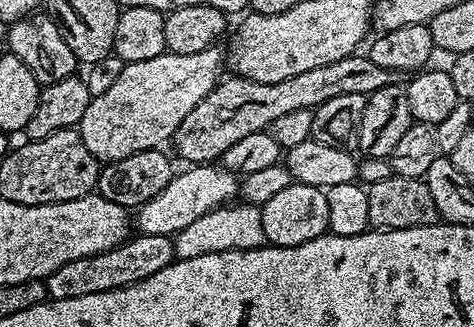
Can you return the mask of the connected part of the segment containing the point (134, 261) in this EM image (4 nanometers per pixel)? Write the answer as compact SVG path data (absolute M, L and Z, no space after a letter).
M137 233L106 252L82 256L82 260L70 260L70 264L62 264L62 268L58 268L46 279L48 297L70 300L78 296L94 296L94 292L117 290L138 280L146 280L146 276L154 276L154 272L162 272L162 268L176 259L175 244L169 235Z

